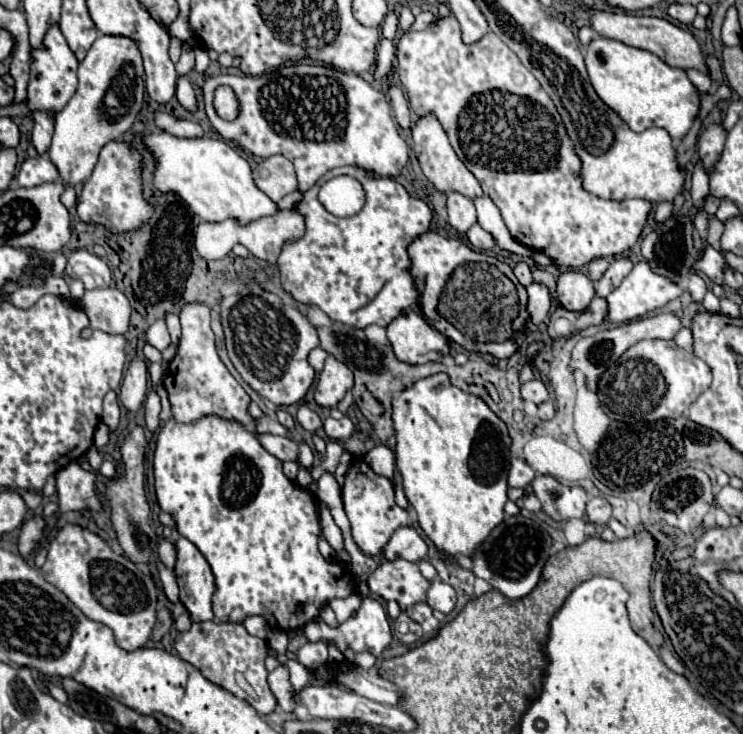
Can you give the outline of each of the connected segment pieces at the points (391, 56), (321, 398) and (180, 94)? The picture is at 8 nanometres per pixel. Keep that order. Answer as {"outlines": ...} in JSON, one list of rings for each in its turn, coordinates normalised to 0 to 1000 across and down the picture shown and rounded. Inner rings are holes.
{"outlines":[[[[514,52],[511,54],[511,65],[509,65],[509,82],[506,82],[506,95],[503,95],[503,106],[511,109],[530,87],[533,82],[533,63],[530,54]]],[[[441,485],[436,493],[436,504],[428,512],[423,545],[433,556],[450,556],[474,529],[474,523],[476,523],[474,507],[458,490]]],[[[242,104],[237,109],[237,134],[240,139],[250,147],[250,150],[264,150],[264,131],[261,131],[261,123],[258,123],[258,114],[250,104]]]]}

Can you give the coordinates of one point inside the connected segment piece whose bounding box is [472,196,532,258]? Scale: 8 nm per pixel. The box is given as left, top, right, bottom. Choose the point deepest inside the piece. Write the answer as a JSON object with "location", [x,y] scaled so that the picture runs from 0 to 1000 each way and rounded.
{"location":[658,297]}

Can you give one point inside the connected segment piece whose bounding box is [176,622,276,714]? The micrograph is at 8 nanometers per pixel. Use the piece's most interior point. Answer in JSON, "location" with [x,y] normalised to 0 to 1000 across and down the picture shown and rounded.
{"location":[304,891]}

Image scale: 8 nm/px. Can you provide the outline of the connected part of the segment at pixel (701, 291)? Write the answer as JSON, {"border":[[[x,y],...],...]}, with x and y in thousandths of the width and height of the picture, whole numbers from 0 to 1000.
{"border":[[[934,368],[934,373],[929,376],[929,387],[926,387],[926,398],[931,401],[931,409],[934,409],[937,414],[945,414],[945,409],[948,409],[948,401],[953,398],[953,392],[950,392],[950,387],[948,387],[945,376],[939,373],[939,368]]]}

